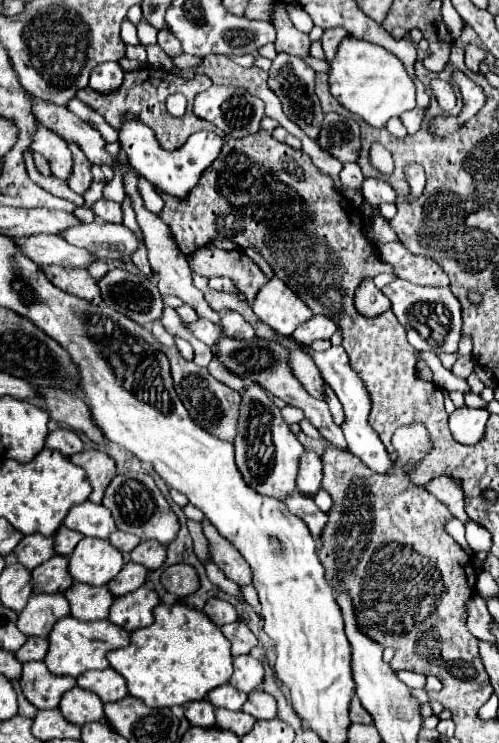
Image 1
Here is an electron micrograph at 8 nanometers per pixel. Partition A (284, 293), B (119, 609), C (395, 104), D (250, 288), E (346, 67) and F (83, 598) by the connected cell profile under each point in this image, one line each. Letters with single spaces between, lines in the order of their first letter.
A
B
C E
D
F

